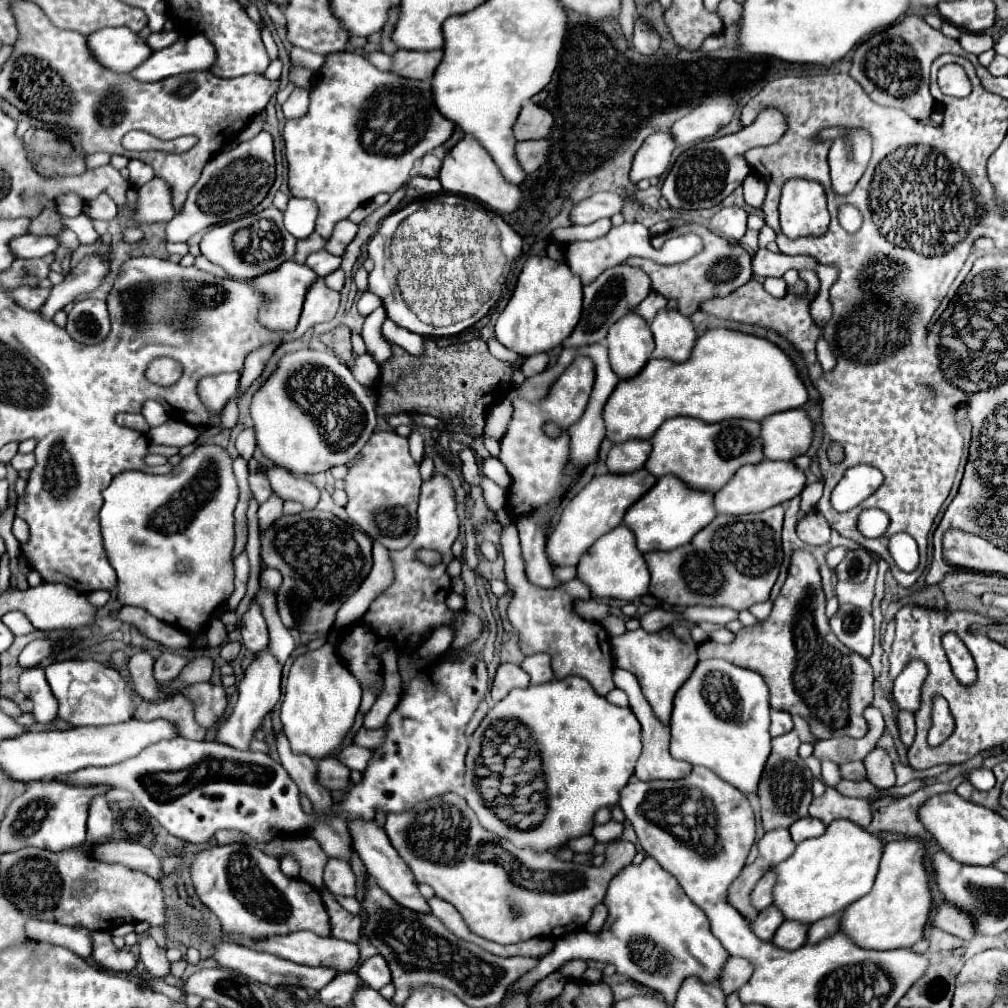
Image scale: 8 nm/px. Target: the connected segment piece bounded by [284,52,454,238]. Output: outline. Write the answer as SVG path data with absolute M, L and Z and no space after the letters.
M350 52L328 54L318 70L316 84L310 90L308 114L300 120L286 120L284 142L288 158L288 186L292 196L310 198L318 204L320 214L316 232L330 238L336 222L350 216L360 204L372 200L380 192L396 192L410 180L410 170L416 160L442 146L454 132L454 124L444 118L434 106L432 82L410 80L392 72L378 70L372 62Z

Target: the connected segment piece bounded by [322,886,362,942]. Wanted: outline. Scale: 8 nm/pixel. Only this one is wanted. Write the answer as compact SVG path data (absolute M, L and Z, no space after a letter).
M322 886L322 896L324 896L324 902L326 902L326 910L330 914L330 928L332 928L330 932L332 932L332 936L348 940L348 942L356 942L358 936L360 936L362 918L352 916L348 910L344 910L326 886Z

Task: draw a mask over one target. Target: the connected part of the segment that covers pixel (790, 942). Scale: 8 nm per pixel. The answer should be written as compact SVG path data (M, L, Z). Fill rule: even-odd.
M786 920L778 932L774 934L772 942L778 944L778 948L786 948L786 950L796 950L798 946L806 944L808 938L808 924L804 922L796 922L796 920Z

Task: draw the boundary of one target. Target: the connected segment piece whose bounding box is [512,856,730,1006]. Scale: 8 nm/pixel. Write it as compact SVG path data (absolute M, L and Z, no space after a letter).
M646 856L640 866L626 866L608 886L604 904L608 906L608 920L600 934L566 934L556 942L556 948L544 956L536 968L518 978L512 986L514 996L528 992L536 982L558 970L564 962L572 958L596 960L614 964L618 974L632 978L652 990L664 994L664 1000L672 1006L678 982L688 976L698 976L704 982L720 982L722 968L730 954L710 932L710 922L684 890L678 886L672 874L666 874L654 858Z

